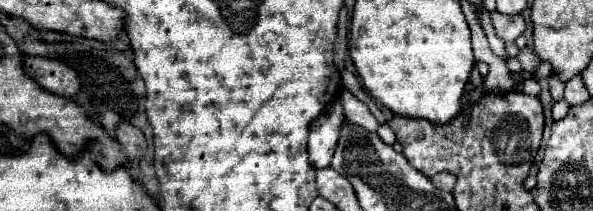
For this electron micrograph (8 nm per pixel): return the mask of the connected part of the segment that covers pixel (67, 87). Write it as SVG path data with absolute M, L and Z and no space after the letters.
M26 58L24 70L48 92L72 98L82 90L82 80L78 78L76 70L72 70L64 62L50 58Z

